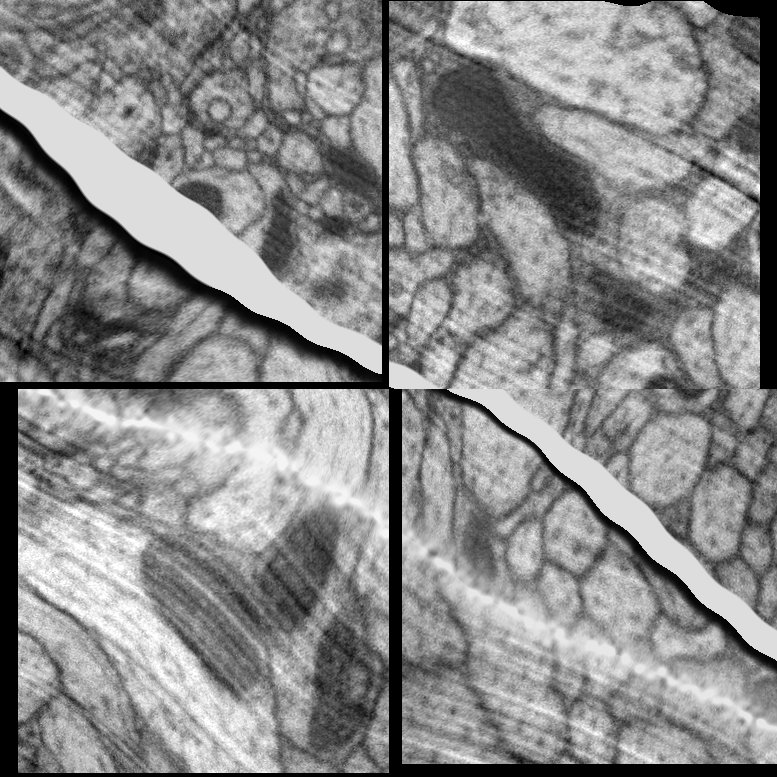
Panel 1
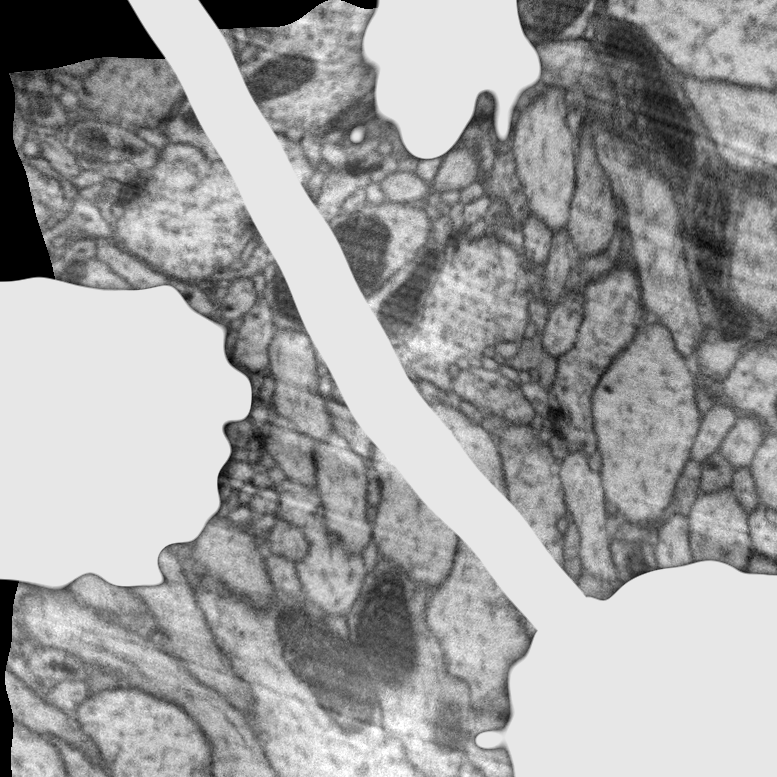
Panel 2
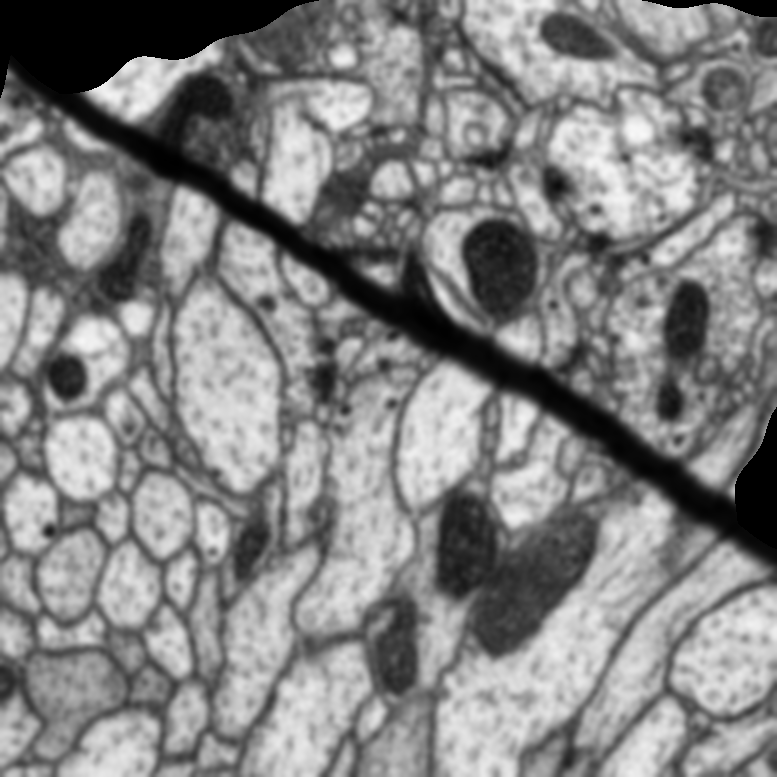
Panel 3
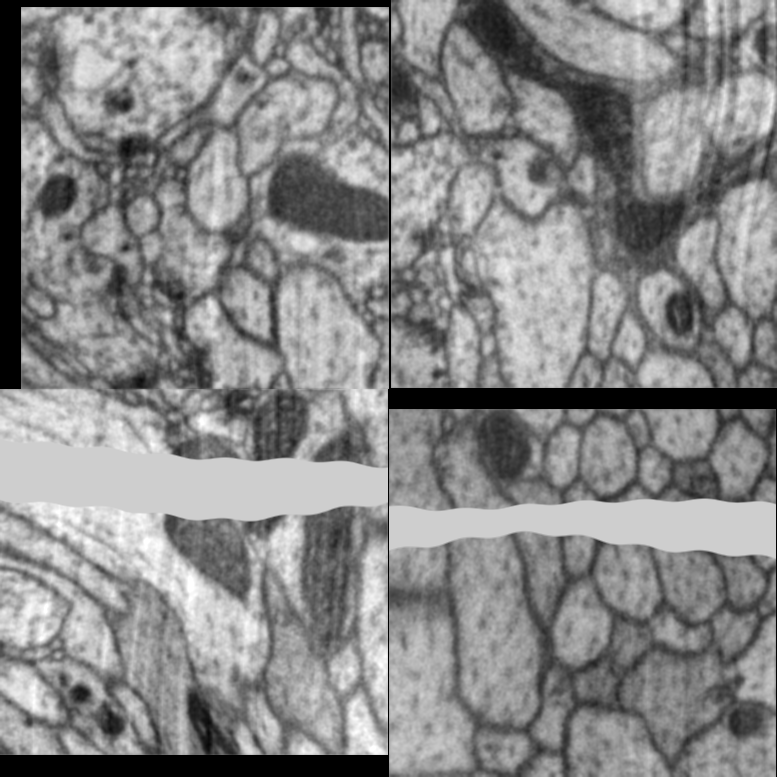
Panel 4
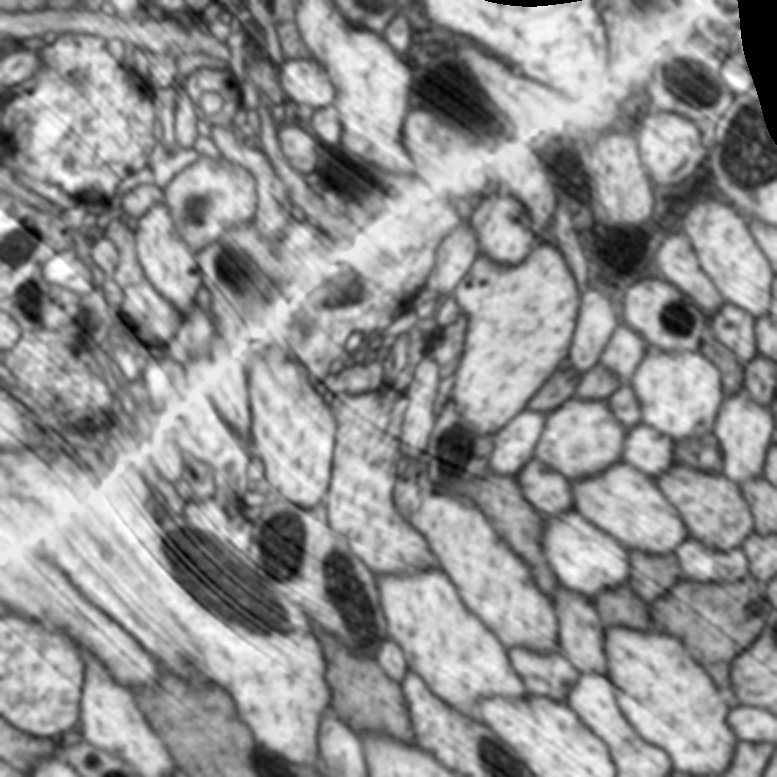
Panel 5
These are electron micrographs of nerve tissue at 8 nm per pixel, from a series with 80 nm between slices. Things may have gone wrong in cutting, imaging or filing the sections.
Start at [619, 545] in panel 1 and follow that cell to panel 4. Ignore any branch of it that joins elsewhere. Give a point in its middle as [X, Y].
[655, 469]

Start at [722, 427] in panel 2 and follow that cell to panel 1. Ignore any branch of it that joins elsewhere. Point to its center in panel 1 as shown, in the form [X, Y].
[613, 389]

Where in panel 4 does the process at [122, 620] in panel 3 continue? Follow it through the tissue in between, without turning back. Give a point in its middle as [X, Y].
[625, 572]

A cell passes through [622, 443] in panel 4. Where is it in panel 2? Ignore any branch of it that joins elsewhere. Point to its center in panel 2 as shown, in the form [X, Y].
[718, 527]

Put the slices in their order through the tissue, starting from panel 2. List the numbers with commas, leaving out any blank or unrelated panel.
2, 3, 1, 5, 4

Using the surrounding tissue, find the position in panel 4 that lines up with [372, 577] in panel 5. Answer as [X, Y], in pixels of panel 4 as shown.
[365, 555]

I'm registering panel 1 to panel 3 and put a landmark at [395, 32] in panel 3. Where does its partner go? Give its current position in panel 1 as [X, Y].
[293, 19]

